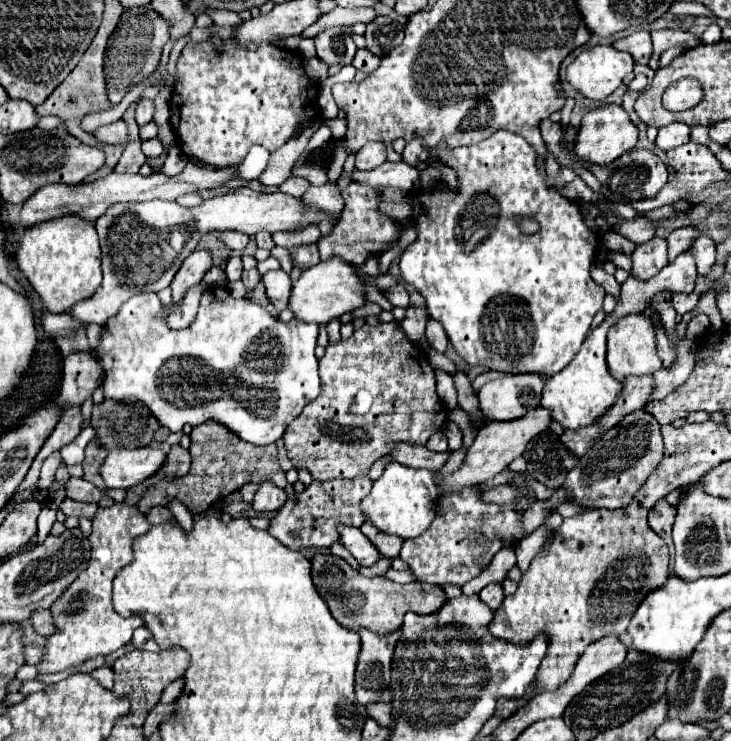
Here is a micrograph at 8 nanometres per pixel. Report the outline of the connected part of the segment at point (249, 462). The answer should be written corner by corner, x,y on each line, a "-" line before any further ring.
205,421
197,427
193,427
189,451
193,457
189,473
183,477
175,477
167,483
149,487
137,503
137,509
141,509
141,513
147,513
153,505
167,505
169,499
173,499
173,497
177,497
183,505
187,505
191,513
201,513
201,511
211,509
223,497
239,491
247,483
261,483
265,479
271,479
279,487
287,485
285,473
279,467
275,443
263,445
263,447
247,443
247,441
239,439
225,425
219,425
217,421

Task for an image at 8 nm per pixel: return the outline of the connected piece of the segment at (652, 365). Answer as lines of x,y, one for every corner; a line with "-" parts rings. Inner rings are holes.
625,315
607,333
607,367
609,373
623,381
629,375
655,373
661,367
661,359
655,353
655,329
645,315

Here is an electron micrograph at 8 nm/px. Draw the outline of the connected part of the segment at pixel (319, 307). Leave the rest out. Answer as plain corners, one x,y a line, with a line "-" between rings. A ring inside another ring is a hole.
337,257
329,261
321,261
315,267
309,267
301,273
297,281
293,281
289,307
295,315
295,319
305,323
319,323
325,325
333,317
341,317
347,311
353,311
365,303
363,285
359,281
359,275
355,273
353,265
345,261
337,261

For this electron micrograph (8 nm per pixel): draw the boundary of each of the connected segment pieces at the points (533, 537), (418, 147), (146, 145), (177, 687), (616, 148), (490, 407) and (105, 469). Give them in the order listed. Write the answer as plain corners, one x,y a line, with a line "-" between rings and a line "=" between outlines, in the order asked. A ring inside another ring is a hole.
537,529
531,535
523,537
517,545
515,545
515,555
517,555
517,567
521,571
527,571
531,559
537,555
537,551
541,549
541,545
551,537
551,529
=
419,137
411,139
411,141
405,145
403,161
405,161
407,165
415,167
415,165
419,165
419,163
423,163
423,161
427,161
427,159
429,159
429,151
427,151
427,147
423,147
423,141
421,141
=
159,139
143,141
143,153
145,153
147,157
159,157
159,155
163,155
163,153
167,153
167,151
169,151
167,145
165,145
163,141
159,141
=
175,681
175,683
167,685
159,703
173,703
181,695
181,689
183,689
183,681
=
607,103
607,105
591,109
583,117
581,129
579,129
577,139
575,139
575,151
581,159
587,159
591,163
607,165
611,161
615,161
617,157
621,157
623,153
631,151
637,145
637,135
639,135
639,131
637,131
635,123
629,119
627,111
621,105
=
505,373
499,379
493,379
485,383
477,397
479,397
479,409
481,413
491,421
511,421
517,417
523,417
531,409
539,407
539,395
543,389
543,379
537,373
=
153,447
111,449
99,467
99,475
109,489
129,489
153,475
165,457
161,449

